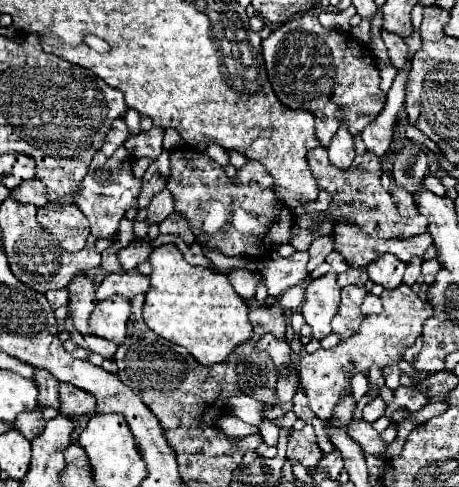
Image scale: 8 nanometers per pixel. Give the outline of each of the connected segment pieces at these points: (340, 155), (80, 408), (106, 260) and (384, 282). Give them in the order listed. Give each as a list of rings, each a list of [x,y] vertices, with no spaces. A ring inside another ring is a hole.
[[[341,124],[339,132],[335,134],[335,138],[331,140],[331,146],[329,146],[329,162],[335,164],[337,168],[345,170],[345,168],[349,168],[353,158],[355,158],[353,136],[347,132],[347,126]]]
[[[65,382],[59,384],[59,400],[61,400],[59,412],[63,416],[75,418],[79,414],[95,414],[95,398],[89,392],[79,390],[71,384]]]
[[[109,250],[101,254],[101,268],[107,272],[125,272],[125,268],[121,268],[121,262],[117,260],[117,252],[109,252]]]
[[[383,254],[367,266],[369,280],[381,284],[383,288],[397,288],[403,282],[403,272],[405,264],[393,254]]]

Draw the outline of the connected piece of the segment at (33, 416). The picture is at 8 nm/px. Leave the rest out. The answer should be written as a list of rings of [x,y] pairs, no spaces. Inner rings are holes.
[[[37,404],[37,408],[33,412],[25,412],[25,414],[17,416],[17,420],[13,422],[13,428],[19,430],[29,440],[37,438],[41,434],[41,428],[45,428],[45,420],[43,420],[41,412],[43,412],[43,406]]]

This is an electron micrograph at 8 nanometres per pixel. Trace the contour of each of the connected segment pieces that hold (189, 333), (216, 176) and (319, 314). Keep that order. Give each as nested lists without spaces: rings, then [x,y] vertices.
[[[175,244],[153,248],[149,274],[149,292],[145,294],[143,320],[161,338],[189,350],[203,366],[223,362],[231,350],[249,340],[253,326],[247,318],[245,300],[233,290],[225,274],[191,266]]]
[[[177,148],[171,150],[171,176],[167,188],[175,200],[175,212],[189,222],[195,234],[195,242],[201,246],[215,248],[225,256],[259,256],[269,252],[277,244],[289,242],[293,216],[289,208],[277,200],[273,190],[265,190],[265,188],[273,188],[273,178],[265,172],[263,166],[259,176],[259,164],[253,160],[249,160],[247,170],[239,170],[239,178],[237,182],[233,182],[231,178],[227,178],[225,170],[217,162],[213,162],[205,152]]]
[[[335,272],[311,280],[311,284],[305,288],[301,314],[311,326],[311,336],[315,340],[331,334],[331,320],[339,310],[339,290],[341,288],[337,284]]]

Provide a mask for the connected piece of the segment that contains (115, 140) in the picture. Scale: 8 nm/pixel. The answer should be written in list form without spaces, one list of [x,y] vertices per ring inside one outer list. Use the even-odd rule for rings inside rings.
[[[123,118],[113,120],[111,130],[109,130],[107,136],[105,136],[105,142],[103,142],[101,152],[103,152],[105,156],[113,156],[113,152],[115,152],[119,146],[123,146],[123,142],[127,140],[127,136],[129,136],[129,130],[127,130],[125,120],[123,120]]]

